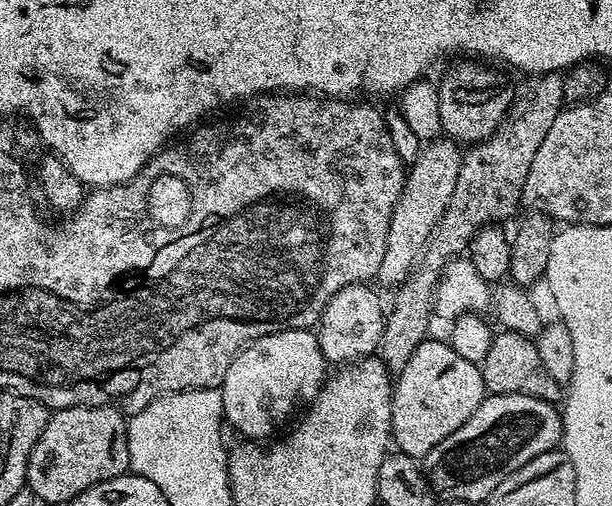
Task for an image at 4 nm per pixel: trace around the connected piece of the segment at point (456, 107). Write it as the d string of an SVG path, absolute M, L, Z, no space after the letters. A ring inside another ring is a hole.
M460 61L448 71L444 80L439 80L438 117L442 117L442 132L457 145L475 145L489 139L508 115L514 98L514 87L492 65L480 61Z

